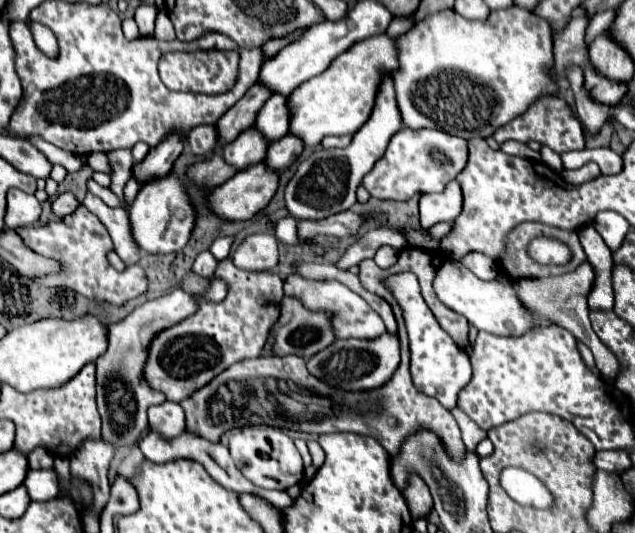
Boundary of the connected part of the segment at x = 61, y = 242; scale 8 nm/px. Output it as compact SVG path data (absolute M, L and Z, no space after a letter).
M80 205L74 213L62 217L58 221L48 221L46 225L40 225L40 227L22 227L22 229L16 229L16 233L22 237L24 245L30 247L34 253L60 263L58 273L52 273L46 277L36 277L34 281L38 285L72 289L90 301L110 303L116 307L144 295L148 291L148 277L142 267L138 267L138 271L118 273L110 265L108 253L114 251L112 239L108 237L108 231L98 217L84 205Z

